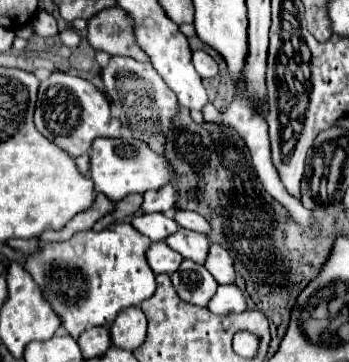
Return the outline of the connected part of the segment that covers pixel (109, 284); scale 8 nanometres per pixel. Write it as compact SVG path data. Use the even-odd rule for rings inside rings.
M111 223L99 233L81 231L69 241L47 243L31 253L23 267L59 315L65 331L79 339L85 329L109 327L119 311L137 307L155 293L155 273L145 259L149 245L149 239L137 233L131 223Z

